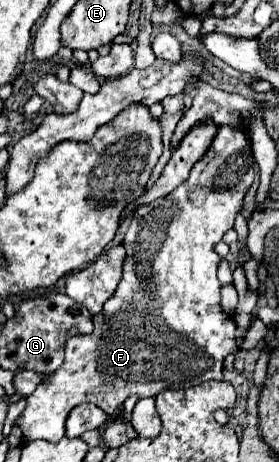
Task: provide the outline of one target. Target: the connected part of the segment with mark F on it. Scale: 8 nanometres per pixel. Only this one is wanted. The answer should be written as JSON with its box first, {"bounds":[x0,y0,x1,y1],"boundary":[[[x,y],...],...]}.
{"bounds":[17,125,255,445],"boundary":[[[219,125],[211,149],[201,161],[193,165],[189,179],[163,199],[141,205],[135,211],[123,241],[127,257],[117,293],[105,303],[103,311],[93,317],[93,333],[67,339],[65,363],[53,375],[45,375],[45,381],[39,383],[39,387],[27,397],[27,407],[17,419],[23,429],[23,445],[31,439],[57,443],[65,435],[63,425],[67,415],[81,403],[93,403],[101,407],[111,419],[115,419],[115,415],[121,411],[121,405],[131,395],[137,395],[139,399],[155,397],[163,389],[187,389],[205,381],[223,379],[223,361],[237,349],[237,327],[219,305],[221,283],[217,281],[217,269],[221,257],[213,247],[233,227],[243,197],[253,183],[253,175],[255,159],[243,129]]]}

